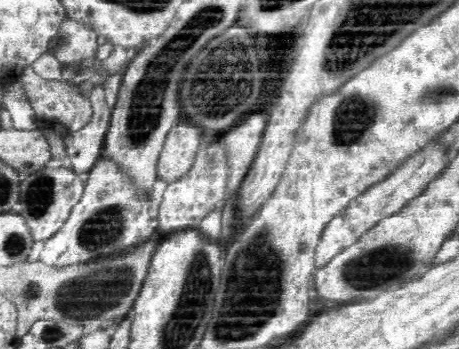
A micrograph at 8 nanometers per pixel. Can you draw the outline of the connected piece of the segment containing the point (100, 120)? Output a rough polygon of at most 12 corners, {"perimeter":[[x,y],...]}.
{"perimeter":[[96,85],[92,122],[62,138],[73,172],[104,158],[120,86]]}

